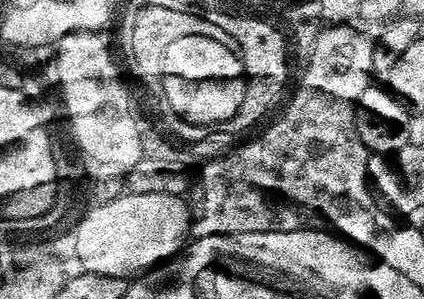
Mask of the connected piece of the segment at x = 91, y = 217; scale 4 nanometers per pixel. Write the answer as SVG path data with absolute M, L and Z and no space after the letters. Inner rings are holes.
M125 191L123 196L96 202L93 205L93 208L81 218L80 225L76 228L76 256L80 259L79 267L83 271L132 278L171 260L185 247L189 239L192 213L189 201L184 196L134 194Z

